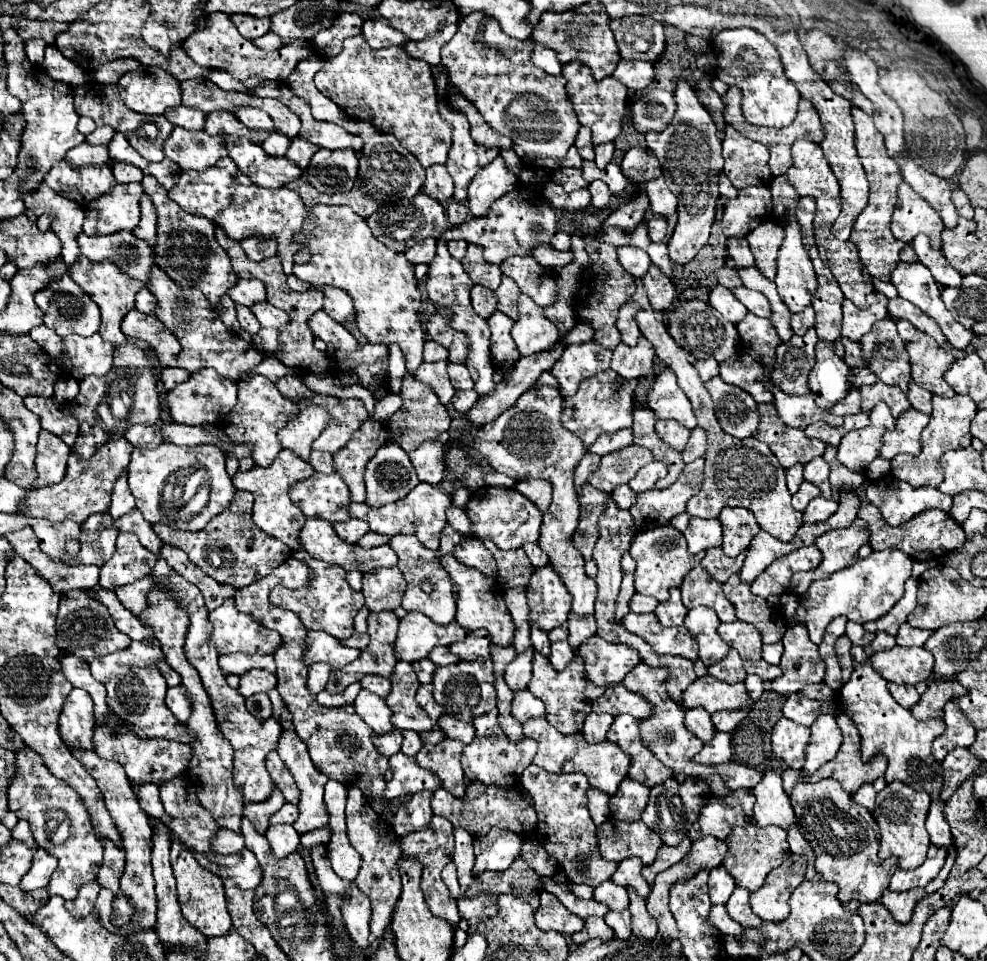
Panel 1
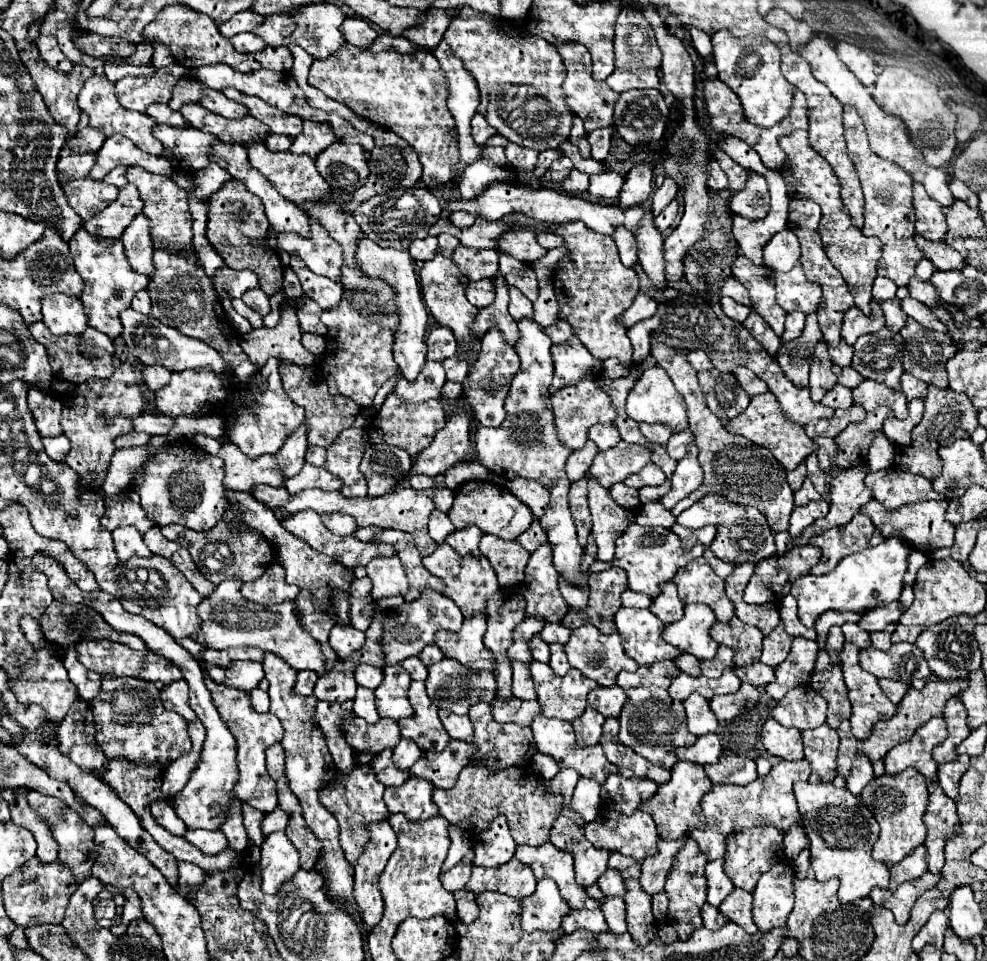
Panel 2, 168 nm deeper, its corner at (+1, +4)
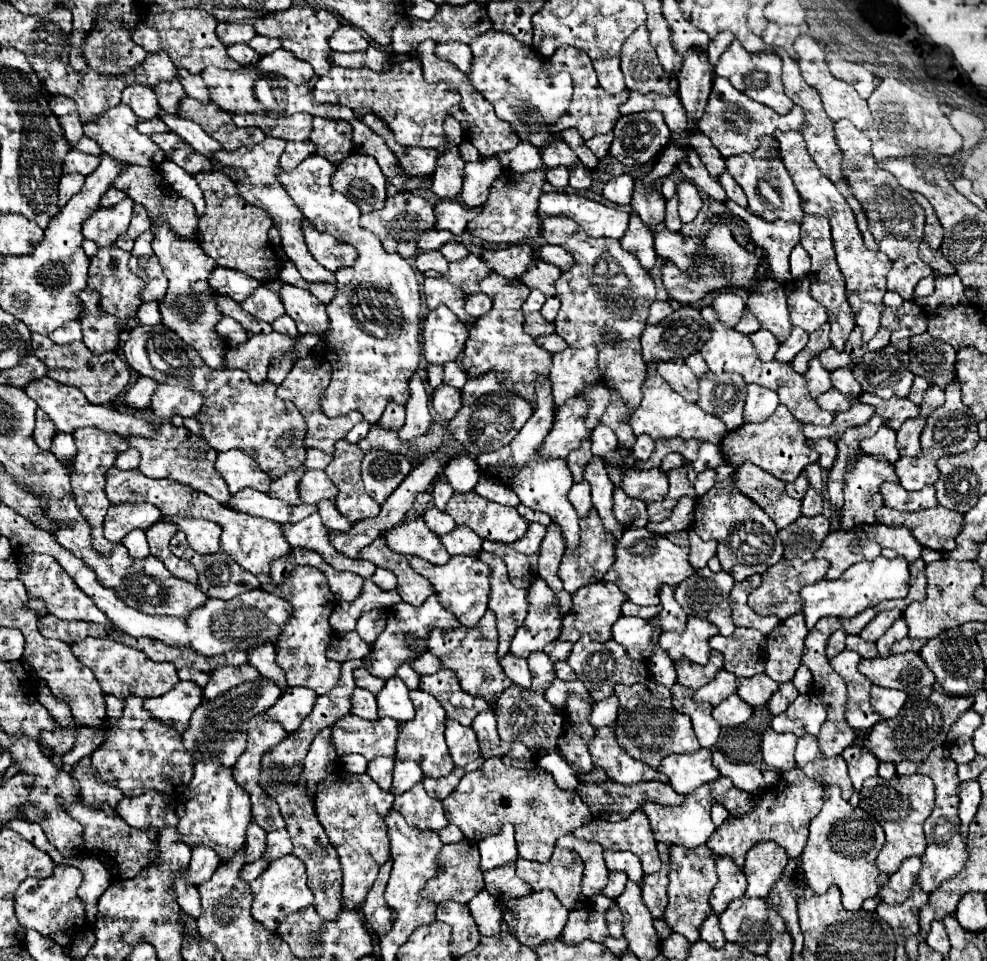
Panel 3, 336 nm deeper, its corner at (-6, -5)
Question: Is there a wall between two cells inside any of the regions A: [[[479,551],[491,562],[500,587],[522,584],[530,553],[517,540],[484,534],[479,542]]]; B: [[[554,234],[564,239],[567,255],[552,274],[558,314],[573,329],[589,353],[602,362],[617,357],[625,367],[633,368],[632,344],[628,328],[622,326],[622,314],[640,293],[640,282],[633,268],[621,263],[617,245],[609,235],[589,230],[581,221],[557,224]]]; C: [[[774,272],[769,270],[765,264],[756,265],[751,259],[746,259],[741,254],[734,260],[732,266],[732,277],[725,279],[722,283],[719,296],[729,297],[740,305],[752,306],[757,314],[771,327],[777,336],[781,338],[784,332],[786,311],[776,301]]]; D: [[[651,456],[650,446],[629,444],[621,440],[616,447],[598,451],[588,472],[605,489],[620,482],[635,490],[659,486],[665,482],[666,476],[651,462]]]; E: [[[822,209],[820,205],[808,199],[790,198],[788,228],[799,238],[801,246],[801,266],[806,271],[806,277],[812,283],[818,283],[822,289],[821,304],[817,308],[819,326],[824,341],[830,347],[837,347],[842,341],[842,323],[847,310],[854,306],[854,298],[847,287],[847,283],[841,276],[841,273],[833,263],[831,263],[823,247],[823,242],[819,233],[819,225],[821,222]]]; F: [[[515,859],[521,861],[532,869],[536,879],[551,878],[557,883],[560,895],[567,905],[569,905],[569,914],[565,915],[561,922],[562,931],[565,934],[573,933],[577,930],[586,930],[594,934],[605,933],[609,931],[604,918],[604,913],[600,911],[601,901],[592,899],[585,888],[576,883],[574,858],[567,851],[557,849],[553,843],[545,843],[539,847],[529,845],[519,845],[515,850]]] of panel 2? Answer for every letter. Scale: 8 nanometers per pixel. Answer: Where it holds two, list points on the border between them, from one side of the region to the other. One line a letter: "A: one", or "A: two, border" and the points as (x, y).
A: one
B: one
C: two, border (732, 277), (748, 292), (751, 305)
D: two, border (650, 462), (631, 474), (624, 482)
E: one
F: two, border (599, 908), (584, 908), (570, 910)

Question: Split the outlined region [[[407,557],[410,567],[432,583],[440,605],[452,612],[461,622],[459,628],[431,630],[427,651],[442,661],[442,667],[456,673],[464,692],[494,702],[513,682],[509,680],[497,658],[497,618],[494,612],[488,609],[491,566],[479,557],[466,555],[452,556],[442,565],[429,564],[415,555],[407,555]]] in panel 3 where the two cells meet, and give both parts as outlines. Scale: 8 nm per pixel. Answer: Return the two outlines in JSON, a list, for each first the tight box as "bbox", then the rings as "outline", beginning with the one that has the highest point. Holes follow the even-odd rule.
[{"bbox":[407,555,492,628],"outline":[[[407,555],[407,557],[410,567],[432,583],[440,605],[452,612],[460,620],[461,625],[473,628],[482,616],[485,616],[485,612],[489,610],[488,601],[491,593],[490,576],[492,575],[492,568],[488,566],[488,563],[480,560],[479,557],[466,555],[452,556],[448,562],[442,565],[429,564],[426,560],[415,555]]]},{"bbox":[427,610,513,702],"outline":[[[487,610],[485,616],[482,616],[473,628],[461,625],[454,629],[431,630],[427,646],[427,651],[442,661],[442,667],[449,668],[456,673],[462,690],[472,696],[482,696],[494,702],[504,692],[504,689],[509,688],[513,683],[505,674],[497,658],[497,618],[492,610]]]}]

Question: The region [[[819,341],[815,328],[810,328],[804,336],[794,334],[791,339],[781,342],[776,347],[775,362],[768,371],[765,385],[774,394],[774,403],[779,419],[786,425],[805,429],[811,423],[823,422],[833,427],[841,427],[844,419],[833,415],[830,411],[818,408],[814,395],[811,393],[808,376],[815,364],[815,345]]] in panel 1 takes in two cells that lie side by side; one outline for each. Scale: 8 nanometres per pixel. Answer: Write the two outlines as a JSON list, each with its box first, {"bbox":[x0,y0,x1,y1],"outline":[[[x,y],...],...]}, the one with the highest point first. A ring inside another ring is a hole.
[{"bbox":[768,328,819,396],"outline":[[[815,328],[804,336],[794,334],[776,347],[775,362],[768,371],[773,385],[791,396],[810,393],[808,376],[815,364],[815,345],[819,341]]]},{"bbox":[765,377,844,429],"outline":[[[768,377],[765,378],[765,385],[774,394],[773,405],[776,406],[779,419],[782,419],[786,425],[805,429],[816,422],[827,423],[833,427],[841,427],[844,423],[841,416],[819,409],[811,392],[802,396],[787,395],[779,387],[773,385]]]}]

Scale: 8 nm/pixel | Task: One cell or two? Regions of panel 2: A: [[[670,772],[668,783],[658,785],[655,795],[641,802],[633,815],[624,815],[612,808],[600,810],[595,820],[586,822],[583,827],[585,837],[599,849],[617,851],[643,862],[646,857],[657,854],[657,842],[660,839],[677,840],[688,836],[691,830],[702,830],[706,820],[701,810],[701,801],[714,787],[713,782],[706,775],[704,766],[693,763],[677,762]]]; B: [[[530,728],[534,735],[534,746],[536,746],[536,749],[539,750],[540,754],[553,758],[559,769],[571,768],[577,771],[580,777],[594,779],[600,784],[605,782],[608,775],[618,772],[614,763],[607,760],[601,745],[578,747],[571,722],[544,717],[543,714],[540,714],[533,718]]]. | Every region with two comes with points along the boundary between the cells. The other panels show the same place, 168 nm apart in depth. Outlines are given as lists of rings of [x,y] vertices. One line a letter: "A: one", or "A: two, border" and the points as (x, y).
A: two, border (637, 808), (646, 812), (652, 818), (656, 834), (660, 838)
B: one

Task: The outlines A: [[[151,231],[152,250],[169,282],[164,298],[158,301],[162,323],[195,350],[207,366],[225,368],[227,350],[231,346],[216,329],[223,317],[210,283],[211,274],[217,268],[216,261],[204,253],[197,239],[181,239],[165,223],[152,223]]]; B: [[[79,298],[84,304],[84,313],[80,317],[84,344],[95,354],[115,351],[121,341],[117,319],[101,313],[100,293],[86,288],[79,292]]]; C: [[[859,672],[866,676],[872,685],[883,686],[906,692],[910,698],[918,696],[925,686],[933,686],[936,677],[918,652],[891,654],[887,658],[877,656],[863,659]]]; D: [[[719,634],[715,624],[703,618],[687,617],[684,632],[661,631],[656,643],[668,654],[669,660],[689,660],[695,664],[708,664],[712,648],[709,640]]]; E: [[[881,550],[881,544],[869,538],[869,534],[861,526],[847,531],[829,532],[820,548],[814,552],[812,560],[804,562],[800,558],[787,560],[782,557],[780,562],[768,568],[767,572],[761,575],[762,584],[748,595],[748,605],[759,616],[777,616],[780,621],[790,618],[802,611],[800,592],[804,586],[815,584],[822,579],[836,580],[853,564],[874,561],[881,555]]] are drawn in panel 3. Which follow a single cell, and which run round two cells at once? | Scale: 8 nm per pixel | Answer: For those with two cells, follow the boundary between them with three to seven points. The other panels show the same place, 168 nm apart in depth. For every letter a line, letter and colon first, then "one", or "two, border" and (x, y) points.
A: one
B: one
C: one
D: one
E: two, border (813, 557), (824, 558), (827, 561), (829, 568), (825, 573), (825, 578)

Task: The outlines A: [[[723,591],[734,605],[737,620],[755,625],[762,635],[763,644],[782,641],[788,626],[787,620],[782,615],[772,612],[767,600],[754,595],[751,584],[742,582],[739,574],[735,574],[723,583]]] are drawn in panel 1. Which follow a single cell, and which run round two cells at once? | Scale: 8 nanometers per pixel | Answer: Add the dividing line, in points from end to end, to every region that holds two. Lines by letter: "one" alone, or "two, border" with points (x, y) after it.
A: one

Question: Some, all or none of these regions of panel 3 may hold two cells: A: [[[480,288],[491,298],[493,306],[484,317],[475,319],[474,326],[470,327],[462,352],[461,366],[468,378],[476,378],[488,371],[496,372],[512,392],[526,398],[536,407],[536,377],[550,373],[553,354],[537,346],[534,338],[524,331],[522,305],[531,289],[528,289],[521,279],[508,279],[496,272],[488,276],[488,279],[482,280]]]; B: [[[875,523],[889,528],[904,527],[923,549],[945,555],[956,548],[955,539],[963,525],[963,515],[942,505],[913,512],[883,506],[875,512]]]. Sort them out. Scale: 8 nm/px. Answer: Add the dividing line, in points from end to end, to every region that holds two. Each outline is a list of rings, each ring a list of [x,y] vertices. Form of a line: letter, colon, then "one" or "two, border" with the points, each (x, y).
A: one
B: one

